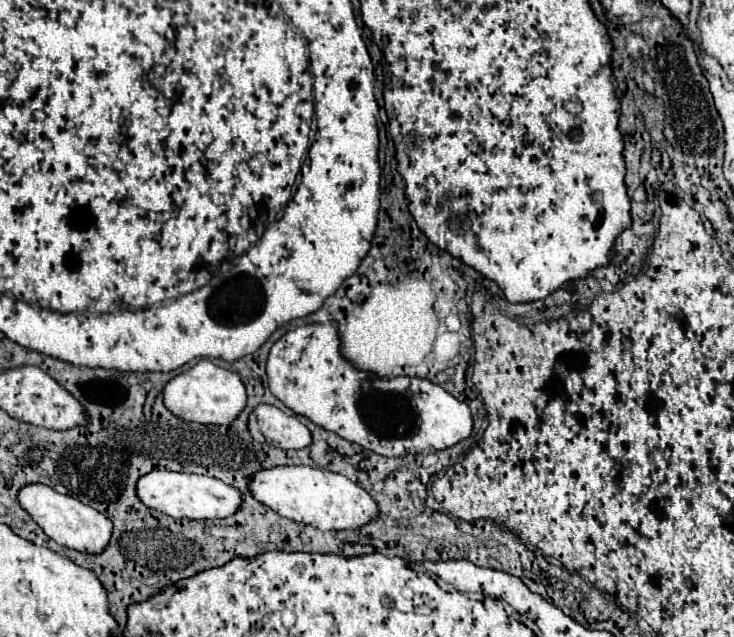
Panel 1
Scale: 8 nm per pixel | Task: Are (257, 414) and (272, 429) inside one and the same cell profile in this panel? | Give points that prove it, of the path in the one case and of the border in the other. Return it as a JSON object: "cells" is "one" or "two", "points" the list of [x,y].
{"cells":"one","points":[[268,420]]}

